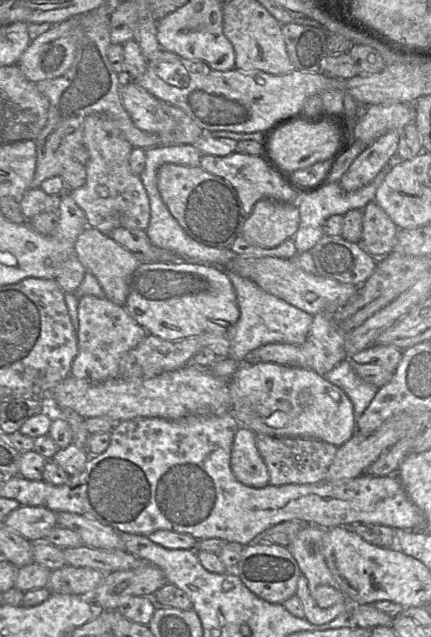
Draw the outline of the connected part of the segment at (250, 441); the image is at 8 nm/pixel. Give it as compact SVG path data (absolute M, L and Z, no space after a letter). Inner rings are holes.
M245 427L236 432L232 447L230 466L235 478L252 488L269 484L268 468L256 446L256 434Z

